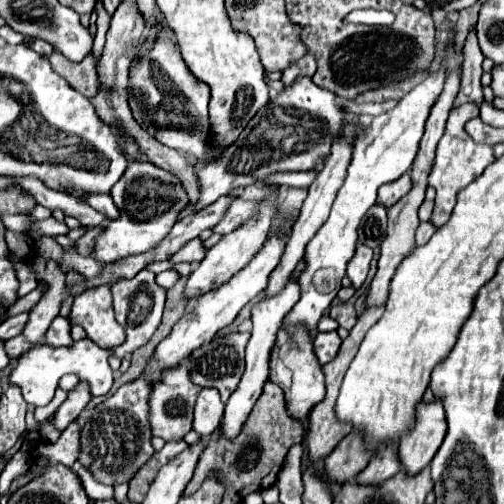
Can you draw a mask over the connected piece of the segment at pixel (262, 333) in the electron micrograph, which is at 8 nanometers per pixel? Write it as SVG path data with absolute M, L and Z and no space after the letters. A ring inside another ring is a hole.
M303 263L297 265L297 269L295 269L295 273L293 273L293 277L291 277L291 281L289 281L289 285L287 285L279 295L269 297L269 299L263 299L263 301L259 301L259 303L253 305L253 311L251 311L253 333L251 333L251 339L249 339L249 343L247 343L247 357L245 357L247 367L245 367L245 373L243 373L243 377L241 377L237 389L231 393L231 397L229 397L227 405L225 405L225 415L223 415L223 423L221 423L221 435L227 437L227 439L237 437L237 433L241 433L243 423L247 421L247 417L249 417L253 405L257 403L257 399L259 399L259 395L261 395L261 391L263 391L263 385L265 385L265 381L267 381L269 351L271 351L271 347L273 347L273 343L275 343L275 335L277 335L279 327L283 325L285 313L299 301L299 287L297 287L295 279L297 279L297 275L299 275L301 269L303 269Z

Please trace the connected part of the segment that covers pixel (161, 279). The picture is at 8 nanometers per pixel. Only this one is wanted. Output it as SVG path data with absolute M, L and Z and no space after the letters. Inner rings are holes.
M169 269L169 271L163 271L163 273L159 273L157 275L157 283L161 285L161 287L165 287L165 289L171 289L177 281L179 281L179 273L175 271L175 269Z

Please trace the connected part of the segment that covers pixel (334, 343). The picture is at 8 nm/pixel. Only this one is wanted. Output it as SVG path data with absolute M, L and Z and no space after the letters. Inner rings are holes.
M337 331L317 333L313 337L313 349L315 349L315 355L321 365L325 365L327 361L331 361L337 355L339 345L341 345L341 337L337 335Z

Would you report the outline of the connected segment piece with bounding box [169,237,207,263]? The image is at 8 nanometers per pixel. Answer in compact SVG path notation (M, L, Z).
M197 237L197 239L193 239L193 241L185 243L185 245L181 247L181 251L173 253L173 257L169 257L169 261L171 261L171 263L191 261L191 263L193 263L193 261L201 261L201 259L205 257L205 253L207 253L207 249L205 249L203 241Z

